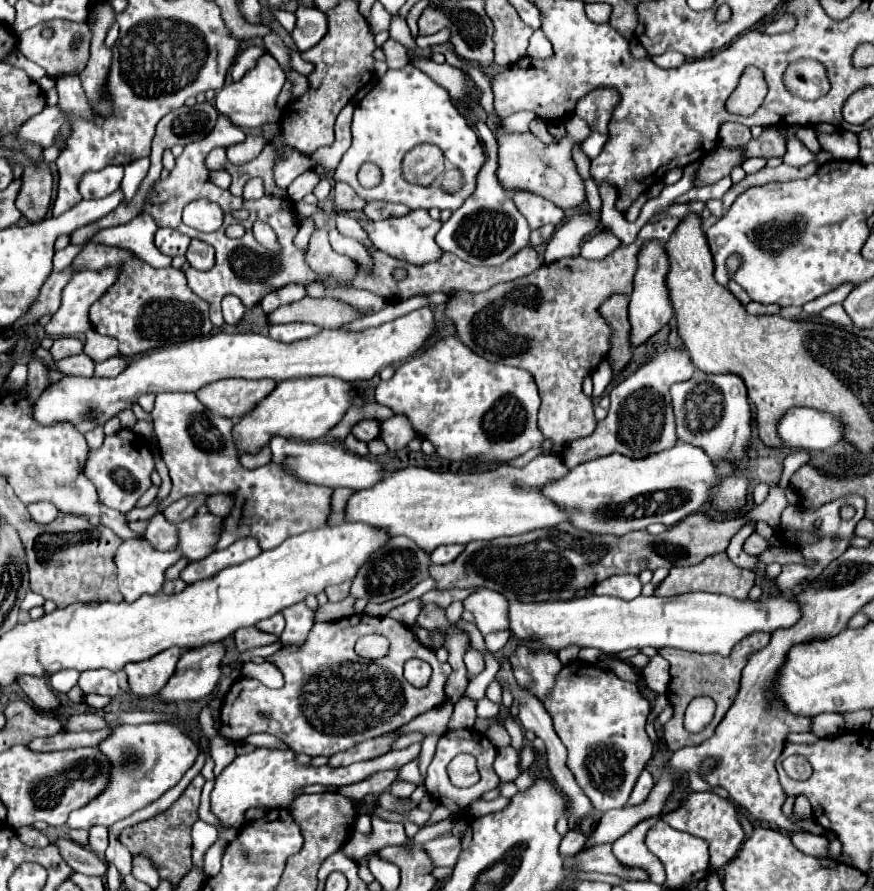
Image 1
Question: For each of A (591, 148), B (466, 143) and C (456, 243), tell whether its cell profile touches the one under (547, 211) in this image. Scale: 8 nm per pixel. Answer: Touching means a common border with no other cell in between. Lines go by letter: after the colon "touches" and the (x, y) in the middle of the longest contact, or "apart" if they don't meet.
A: apart
B: apart
C: touches (521, 212)

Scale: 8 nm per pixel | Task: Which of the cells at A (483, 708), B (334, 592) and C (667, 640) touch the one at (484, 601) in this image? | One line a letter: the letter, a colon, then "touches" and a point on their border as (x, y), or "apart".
A: apart
B: apart
C: touches (507, 616)

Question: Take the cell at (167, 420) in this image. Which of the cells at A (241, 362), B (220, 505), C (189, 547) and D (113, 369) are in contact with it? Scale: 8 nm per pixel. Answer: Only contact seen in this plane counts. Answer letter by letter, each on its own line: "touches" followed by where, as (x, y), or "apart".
A: touches (176, 391)
B: touches (226, 494)
C: touches (219, 534)
D: apart

